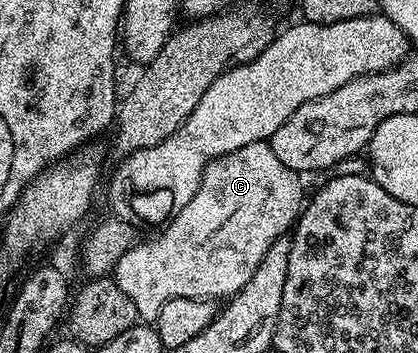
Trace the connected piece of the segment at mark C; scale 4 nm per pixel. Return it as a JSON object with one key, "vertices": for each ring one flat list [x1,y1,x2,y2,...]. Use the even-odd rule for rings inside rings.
{"vertices":[[265,141,248,143,248,147,240,147,240,151,232,151,228,155,218,157,204,171,200,179,200,187,196,195,172,220,161,230,159,237,151,241,139,240,114,264,112,276,115,283,136,303,138,316,143,322,152,323,160,315,160,307,168,303,168,299,183,297,184,299,229,299,239,293,252,279,256,267,260,267,260,259,276,243,278,237,285,236,297,222,299,213,304,208,302,185,299,174,293,169,284,167,276,151]]}

